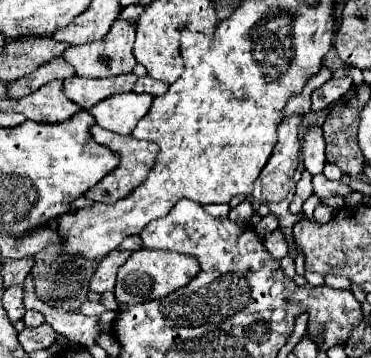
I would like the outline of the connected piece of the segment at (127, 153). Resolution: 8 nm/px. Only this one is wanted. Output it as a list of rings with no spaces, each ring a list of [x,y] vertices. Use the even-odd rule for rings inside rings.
[[[99,125],[91,127],[91,135],[97,143],[101,145],[107,145],[111,151],[115,153],[121,153],[121,163],[109,173],[105,175],[95,187],[91,187],[85,197],[91,199],[91,201],[103,201],[103,203],[115,203],[123,197],[127,197],[133,189],[137,189],[145,179],[147,179],[147,173],[153,169],[155,165],[155,157],[159,155],[159,145],[155,145],[153,141],[139,141],[131,135],[123,137],[123,135],[117,135],[117,133],[111,133],[111,131],[105,131],[105,129],[99,129]]]

